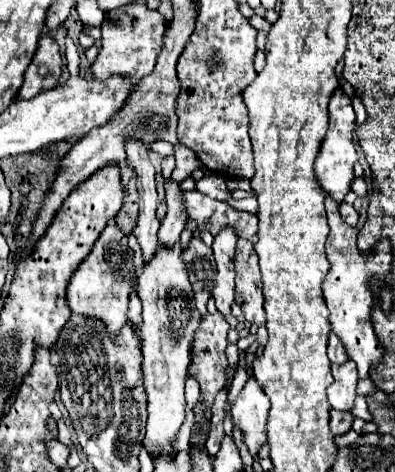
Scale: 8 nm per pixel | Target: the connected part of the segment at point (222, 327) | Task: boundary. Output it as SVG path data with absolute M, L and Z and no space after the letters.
M216 312L216 314L204 314L200 326L196 328L196 338L192 340L192 362L188 366L188 378L198 380L200 384L200 400L194 406L194 430L190 436L190 446L196 448L204 448L206 446L206 438L208 438L208 422L210 422L210 406L218 394L218 390L224 388L226 384L226 366L228 366L228 358L224 354L226 346L228 346L228 322Z

